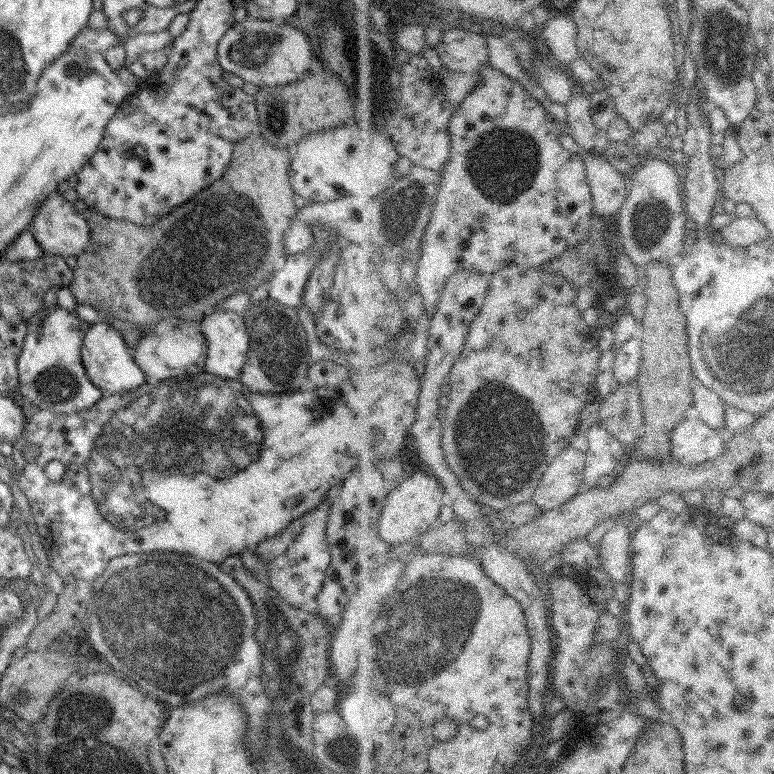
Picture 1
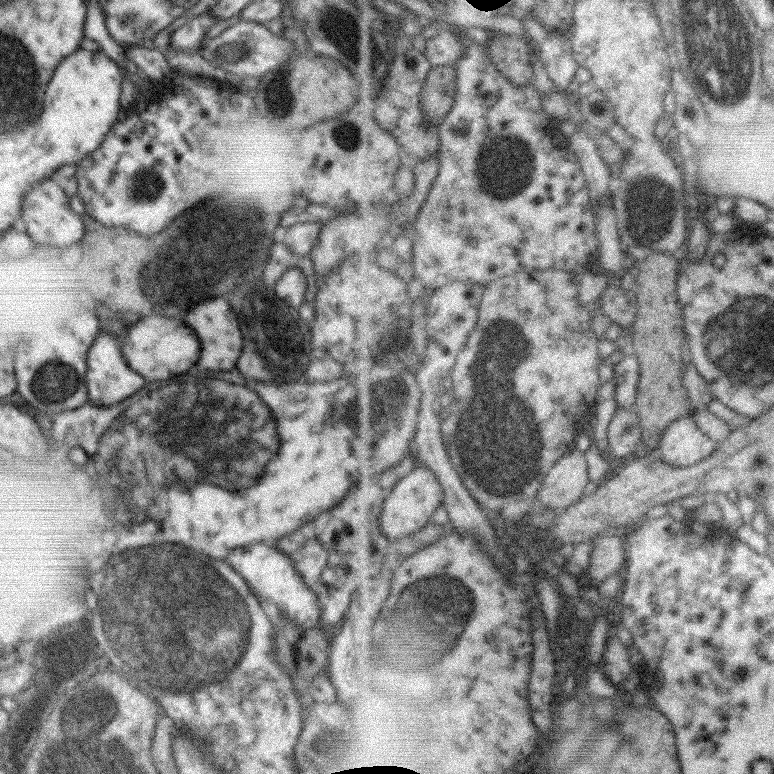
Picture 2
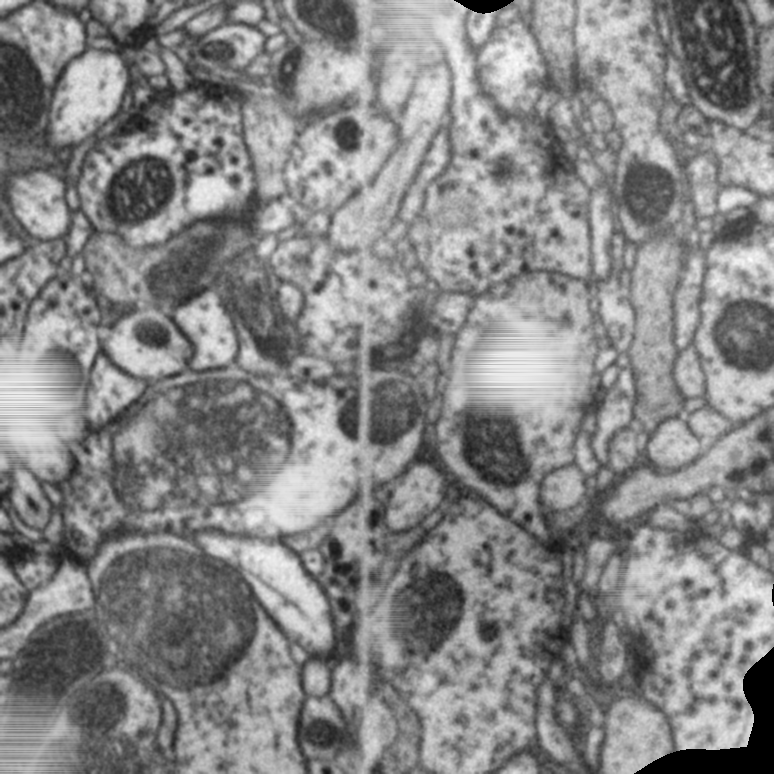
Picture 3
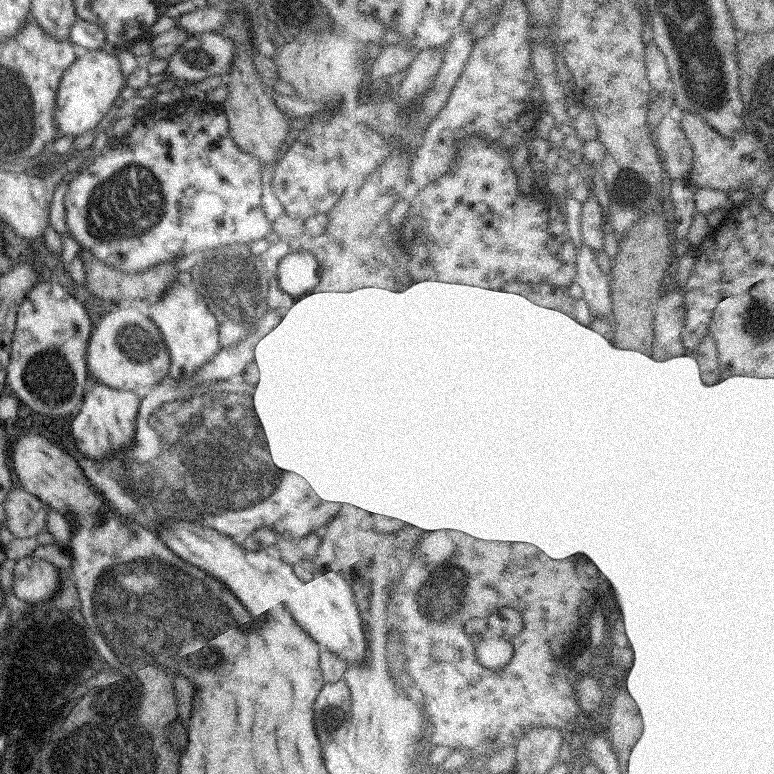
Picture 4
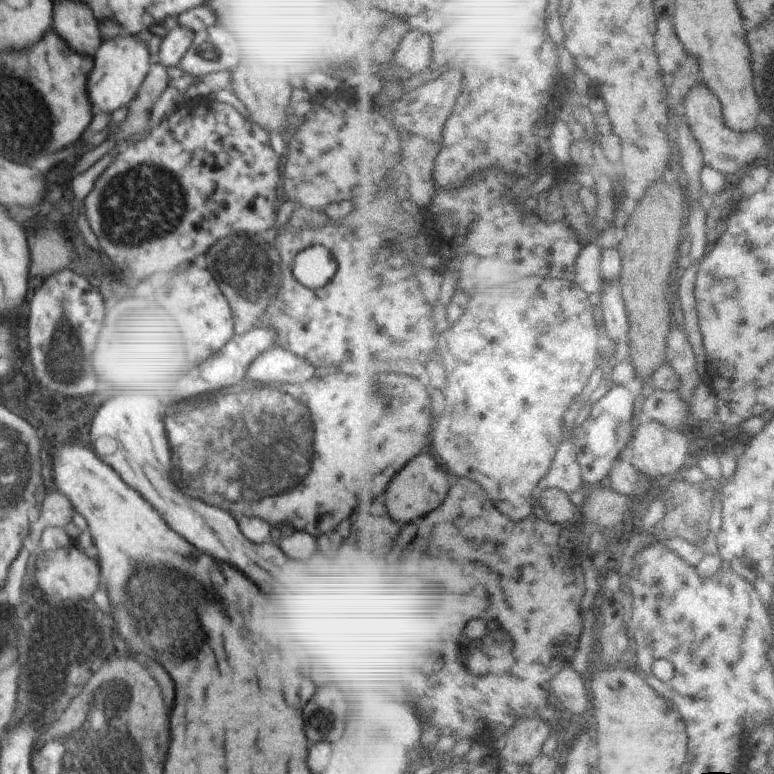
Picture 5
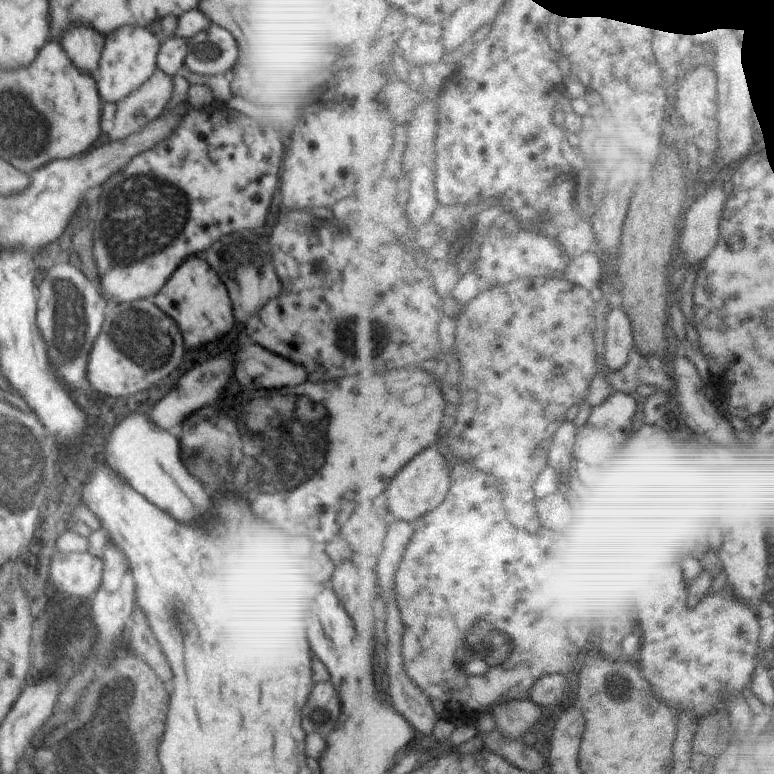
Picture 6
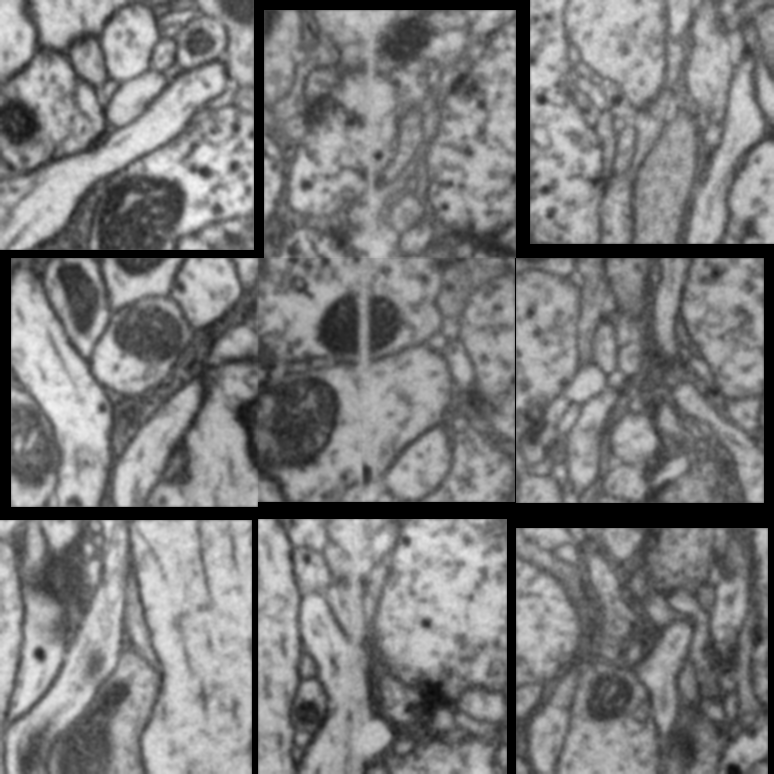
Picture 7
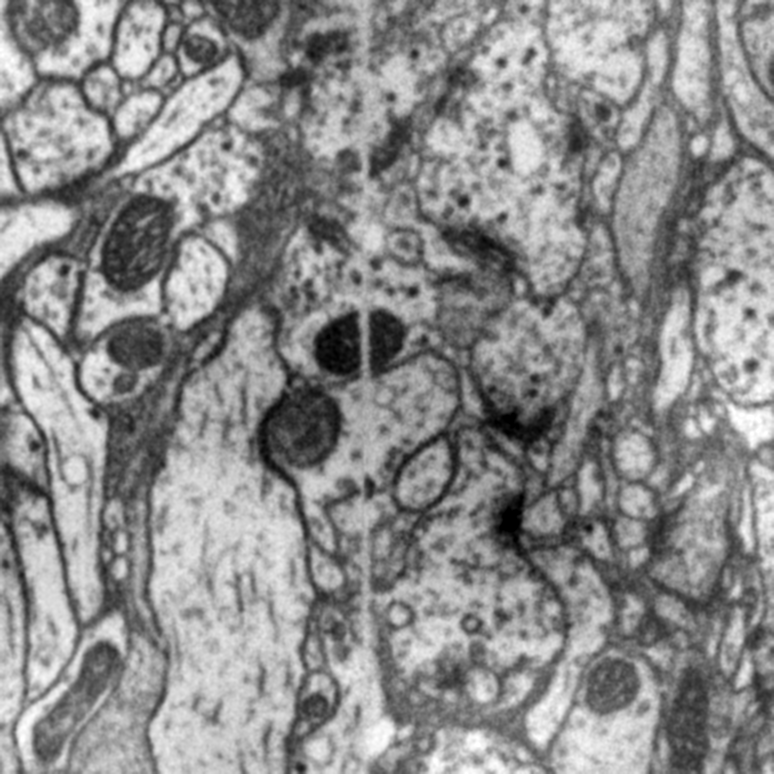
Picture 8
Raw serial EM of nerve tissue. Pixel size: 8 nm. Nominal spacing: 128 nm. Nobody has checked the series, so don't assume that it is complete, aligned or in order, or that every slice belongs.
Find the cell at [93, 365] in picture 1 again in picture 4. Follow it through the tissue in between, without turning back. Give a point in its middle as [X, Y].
[106, 424]

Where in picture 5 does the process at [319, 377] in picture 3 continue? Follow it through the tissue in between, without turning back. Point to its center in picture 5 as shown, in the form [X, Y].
[276, 366]

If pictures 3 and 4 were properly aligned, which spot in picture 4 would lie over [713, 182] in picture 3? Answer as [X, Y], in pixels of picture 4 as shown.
[699, 190]

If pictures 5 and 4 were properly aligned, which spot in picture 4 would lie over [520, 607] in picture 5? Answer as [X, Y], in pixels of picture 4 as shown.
[534, 599]

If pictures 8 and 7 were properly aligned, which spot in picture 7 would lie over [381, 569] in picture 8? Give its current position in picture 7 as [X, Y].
[371, 571]

